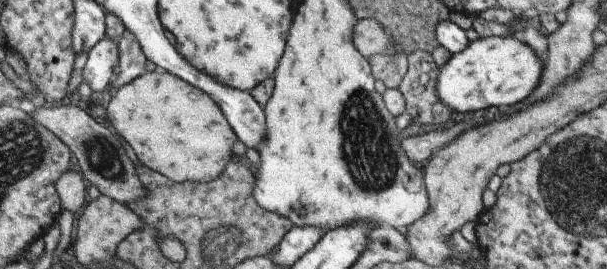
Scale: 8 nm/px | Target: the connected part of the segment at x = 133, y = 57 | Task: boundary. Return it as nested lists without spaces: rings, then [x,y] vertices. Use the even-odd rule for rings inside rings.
[[[125,30],[118,40],[119,47],[119,73],[117,79],[110,83],[111,87],[118,90],[121,86],[131,83],[136,77],[143,75],[147,58],[139,41],[135,39],[135,35],[131,31]]]

